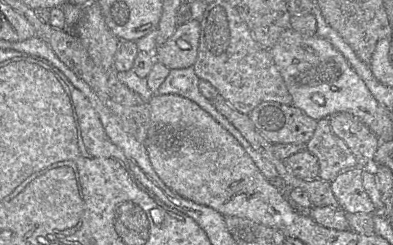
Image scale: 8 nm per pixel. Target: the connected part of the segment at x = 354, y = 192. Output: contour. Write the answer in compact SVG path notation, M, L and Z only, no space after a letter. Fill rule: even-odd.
M356 167L349 169L343 173L340 173L330 184L331 184L331 189L338 201L339 208L342 209L346 214L354 214L354 213L366 213L373 215L376 213L376 207L367 195L363 183L362 183L362 173L363 169L372 169L372 168L361 168L361 167Z

